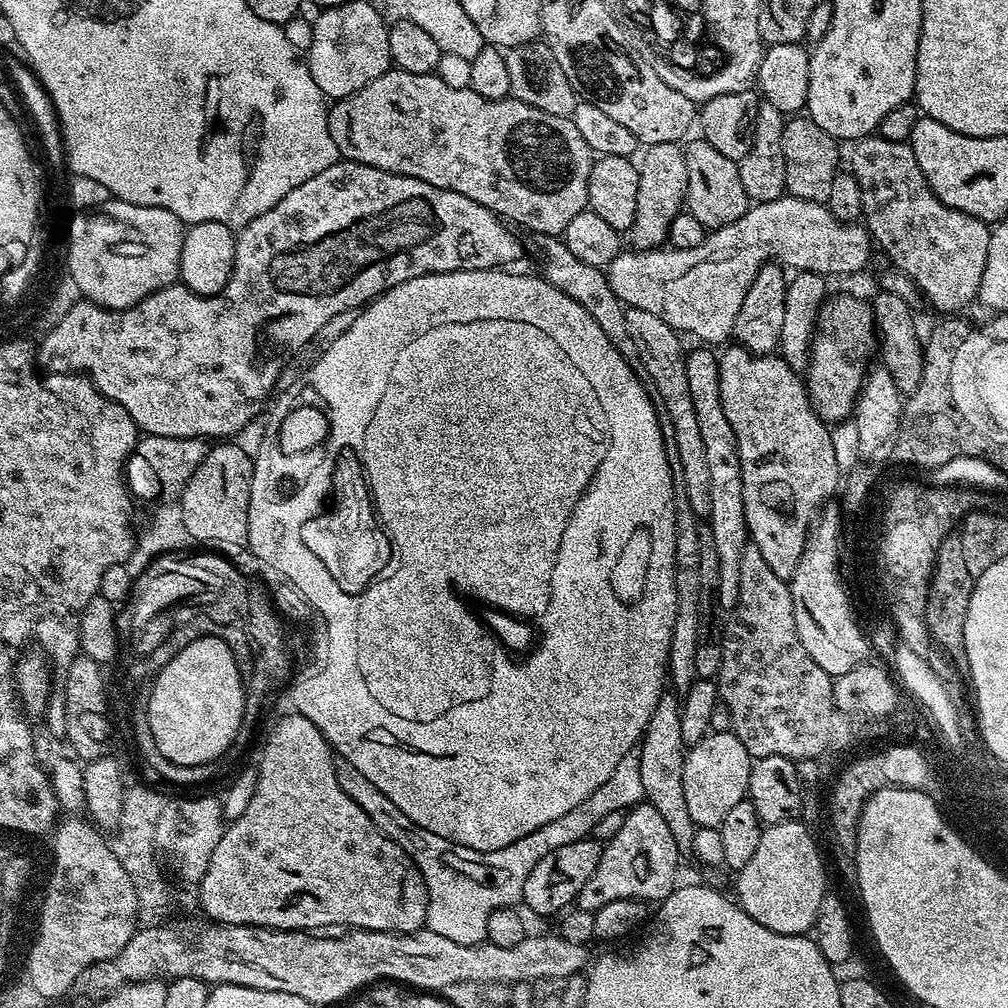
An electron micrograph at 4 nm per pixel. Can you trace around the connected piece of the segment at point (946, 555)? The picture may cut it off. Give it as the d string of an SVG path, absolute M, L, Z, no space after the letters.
M951 532L938 548L925 597L924 620L927 622L932 640L943 649L945 655L955 665L957 672L961 674L967 673L969 666L969 659L966 658L965 628L974 584L975 577L970 574L966 562L963 561L959 533Z

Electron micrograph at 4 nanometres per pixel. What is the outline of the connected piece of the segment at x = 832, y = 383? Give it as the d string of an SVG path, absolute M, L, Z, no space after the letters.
M836 296L825 299L822 307L822 323L818 328L818 335L811 345L810 359L806 365L806 383L808 397L812 400L812 407L817 415L825 422L844 422L853 415L856 400L859 398L860 388L870 368L868 359L873 359L874 349L878 344L876 319L867 299L859 300L856 296Z

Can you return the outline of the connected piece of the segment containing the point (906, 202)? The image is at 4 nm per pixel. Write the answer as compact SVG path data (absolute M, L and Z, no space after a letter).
M873 134L864 136L861 140L855 141L855 143L851 145L851 148L852 165L850 165L850 171L852 176L857 180L858 186L861 187L863 208L862 220L868 229L868 235L871 236L873 241L878 245L879 251L881 248L881 250L892 259L892 263L890 263L891 267L895 269L895 271L909 275L917 284L917 288L923 296L923 299L927 301L927 303L932 303L938 311L944 312L940 314L963 313L960 311L962 311L968 303L973 303L979 294L979 282L982 281L982 272L986 267L986 254L989 249L992 228L989 227L985 221L974 218L965 212L959 212L956 208L946 206L932 193L930 186L926 182L926 178L922 174L922 170L918 166L918 158L914 158L914 150L912 149L911 143L890 142L886 138L879 136L879 134Z

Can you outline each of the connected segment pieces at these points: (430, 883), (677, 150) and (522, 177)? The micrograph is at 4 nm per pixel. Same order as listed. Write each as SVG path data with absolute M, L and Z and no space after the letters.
M639 747L631 748L626 758L618 762L614 774L610 774L610 778L602 782L602 786L598 786L586 802L574 806L570 814L562 814L562 818L546 822L546 826L534 830L534 834L526 834L526 838L493 852L470 850L446 838L438 838L438 834L430 834L430 830L422 830L410 822L410 818L406 818L406 814L402 814L402 810L398 810L398 806L394 806L394 802L390 802L378 786L374 786L374 782L370 782L370 778L364 777L355 766L350 766L350 762L336 760L336 777L338 786L342 786L342 794L346 794L350 802L358 802L358 806L366 810L370 822L374 822L382 834L398 842L398 846L402 846L402 850L406 850L418 866L428 891L428 909L424 919L427 931L442 934L442 938L450 938L450 942L482 944L488 939L486 922L490 922L490 914L499 908L511 908L521 903L530 870L534 870L546 854L554 854L558 846L570 846L570 842L589 839L594 826L598 826L606 814L627 810L645 799L639 758Z
M658 142L645 144L639 149L634 163L638 170L638 210L630 229L631 247L636 250L653 250L667 241L670 222L685 207L688 194L686 154L679 143Z
M393 66L386 74L374 78L374 82L362 86L362 90L350 94L345 100L335 101L328 110L328 125L330 126L330 138L334 138L334 146L338 146L343 159L374 166L378 170L418 178L422 182L430 182L430 186L438 186L454 194L462 194L470 198L470 202L478 202L478 206L486 206L486 210L495 212L505 221L513 225L521 224L522 227L529 228L530 231L540 236L559 237L566 230L566 226L570 226L570 221L588 208L588 183L594 159L592 148L586 146L582 134L578 134L578 126L574 126L574 122L569 117L542 114L542 110L534 110L534 106L526 106L526 102L521 100L511 98L491 100L476 93L471 87L454 89L437 74L410 74L406 70Z

